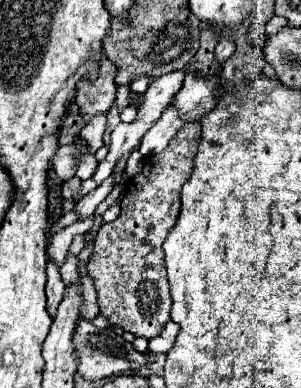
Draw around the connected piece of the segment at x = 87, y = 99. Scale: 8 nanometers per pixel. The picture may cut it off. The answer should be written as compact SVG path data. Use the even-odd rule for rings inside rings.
M102 56L100 58L100 76L94 82L82 82L78 86L76 104L80 108L80 114L86 122L90 122L96 114L106 114L116 98L116 82L114 82L116 70L114 64Z

